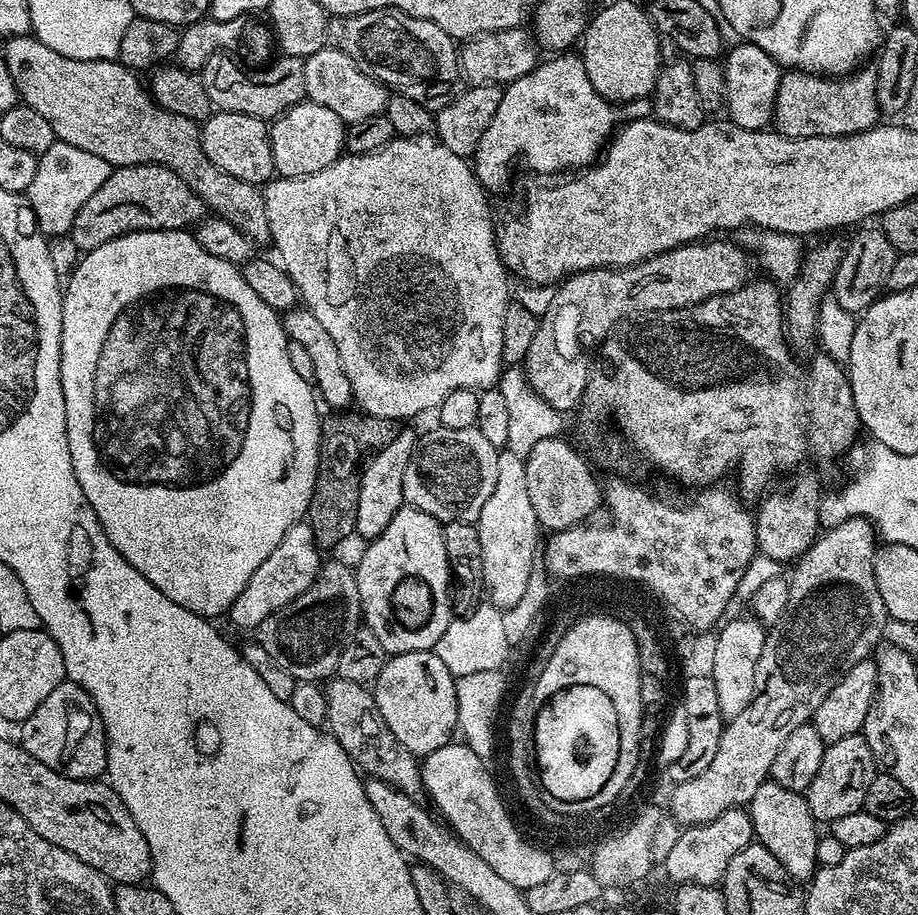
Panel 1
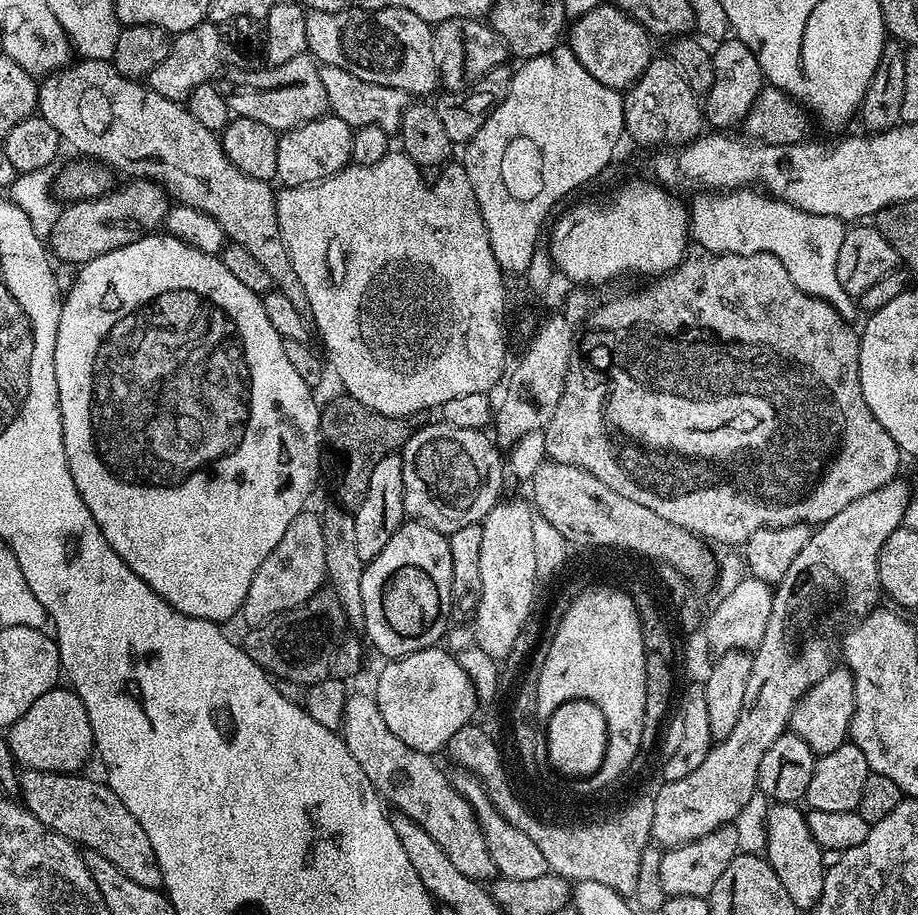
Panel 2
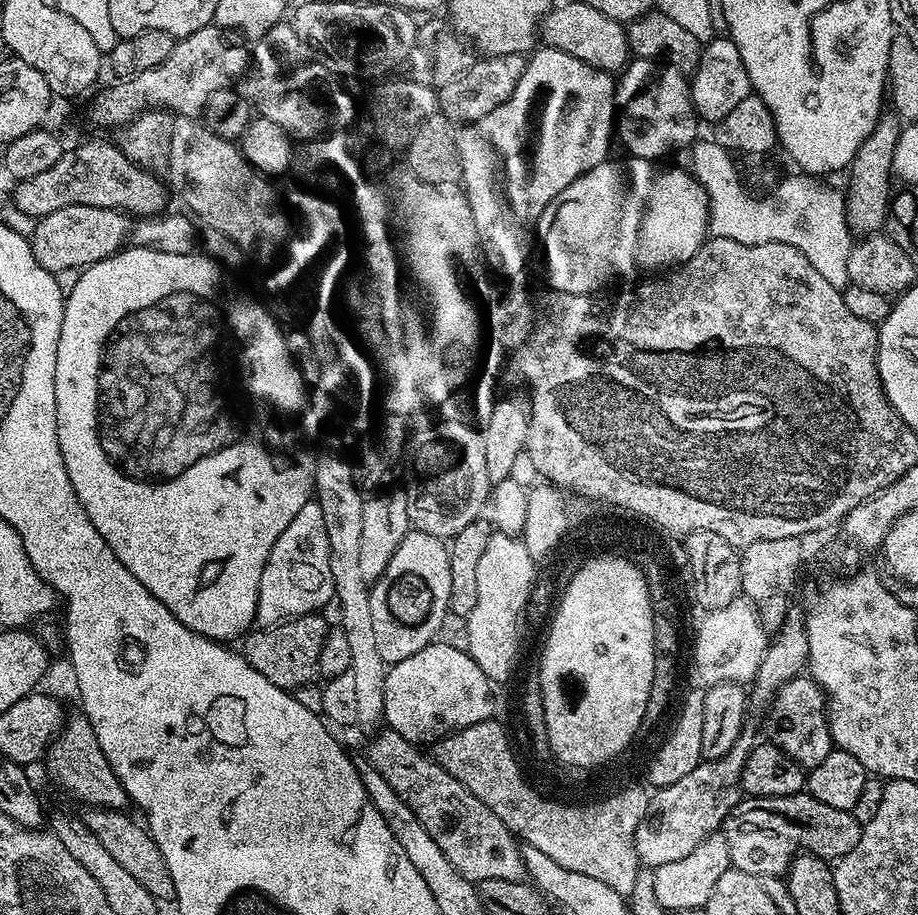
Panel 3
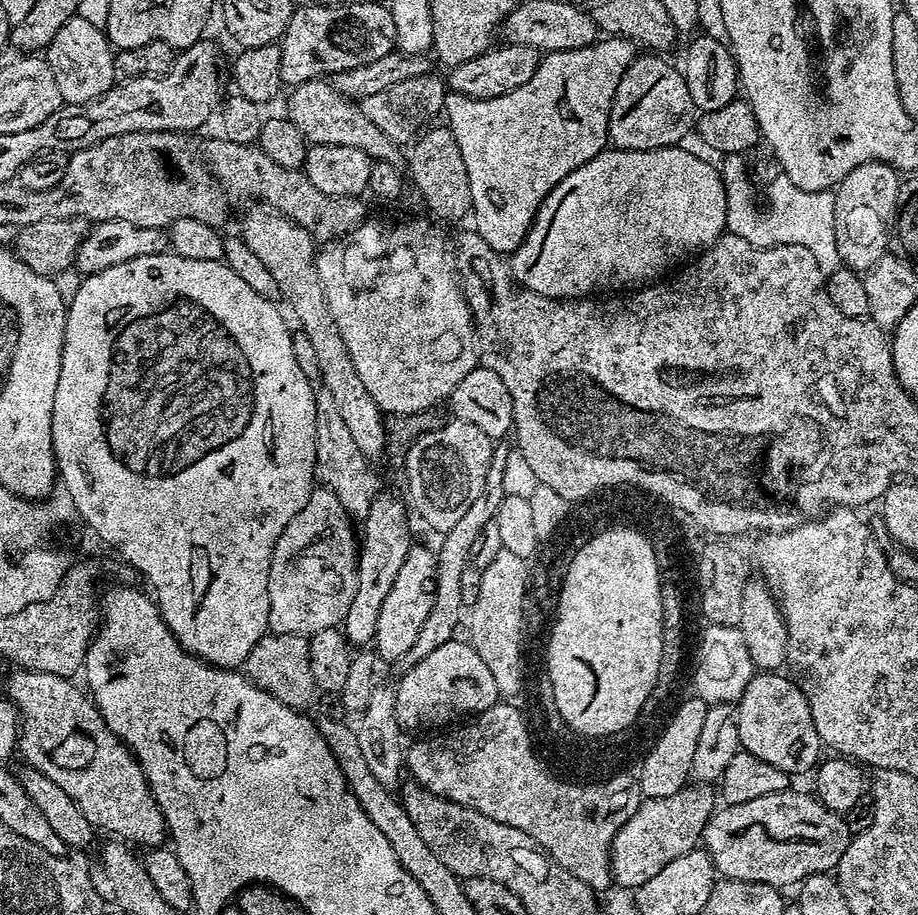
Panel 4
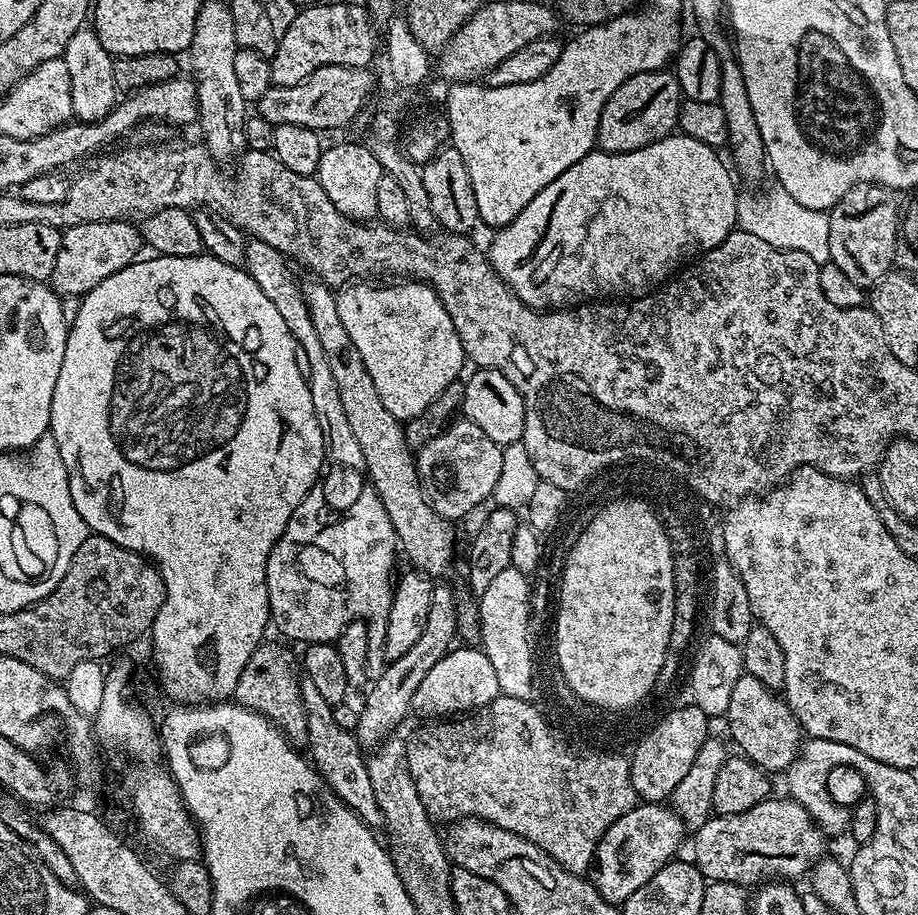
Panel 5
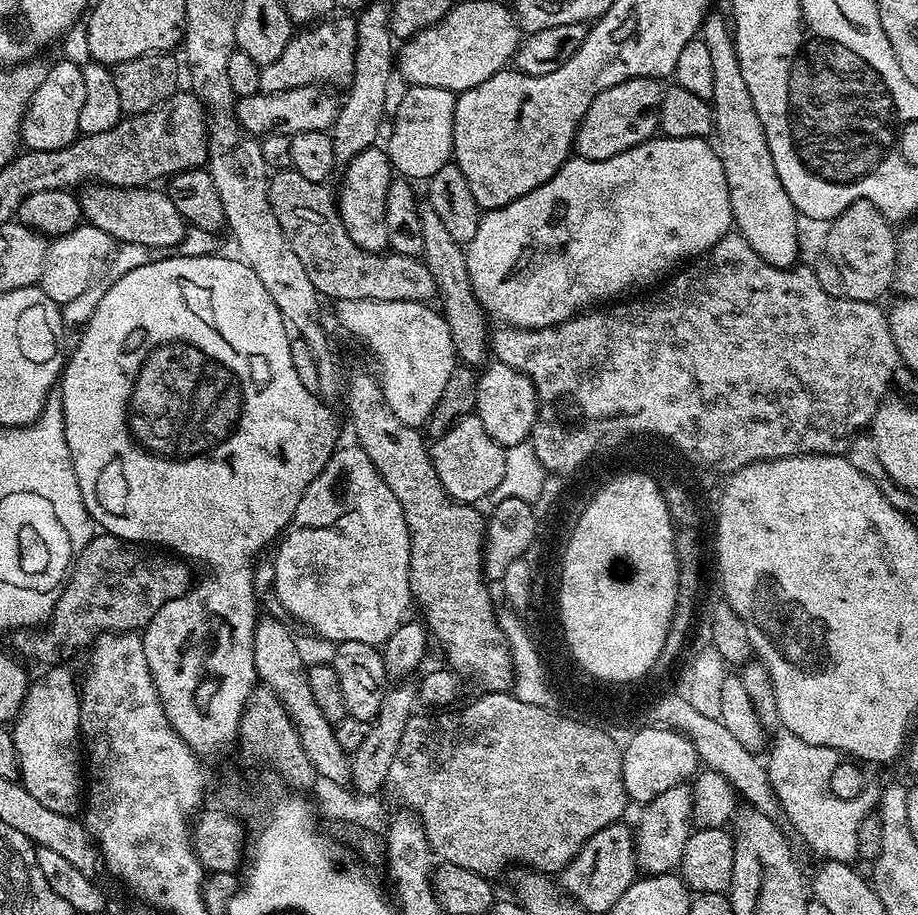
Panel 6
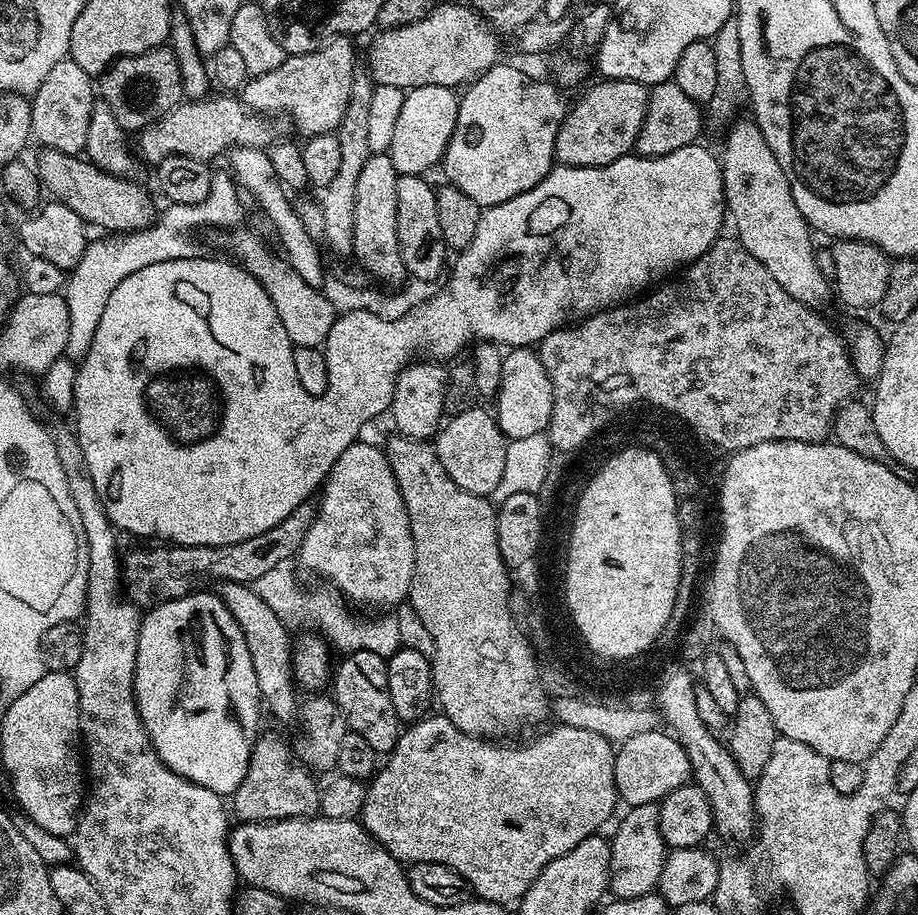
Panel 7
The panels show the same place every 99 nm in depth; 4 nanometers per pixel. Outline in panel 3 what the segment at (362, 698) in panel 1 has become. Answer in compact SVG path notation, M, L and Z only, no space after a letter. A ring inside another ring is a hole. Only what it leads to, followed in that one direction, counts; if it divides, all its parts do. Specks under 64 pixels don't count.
M391 730L383 731L377 731L375 733L375 735L377 734L376 740L369 742L367 763L372 764L374 770L378 770L378 774L382 774L382 778L386 778L386 782L390 782L394 794L398 794L398 798L402 798L402 802L406 802L406 806L410 806L410 810L414 810L418 822L422 822L422 826L426 826L426 834L430 834L430 838L434 838L434 842L438 842L438 850L442 850L442 854L446 854L446 858L450 858L450 866L454 866L454 870L458 870L458 874L462 874L462 878L473 882L490 878L524 880L526 876L524 860L520 857L517 837L512 835L512 831L505 826L502 818L498 818L498 814L494 814L490 810L490 806L486 806L481 800L474 798L474 794L470 794L470 790L466 790L466 786L462 786L462 782L458 782L458 778L454 778L442 765L437 764L429 753L428 756L424 753L427 751L421 750L406 738L402 738L402 734Z

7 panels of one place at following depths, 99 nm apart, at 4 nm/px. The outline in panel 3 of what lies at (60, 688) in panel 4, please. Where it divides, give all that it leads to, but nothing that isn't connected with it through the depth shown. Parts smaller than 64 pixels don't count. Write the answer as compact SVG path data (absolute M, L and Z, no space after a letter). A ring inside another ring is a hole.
M76 714L72 721L65 723L53 739L47 753L46 765L52 780L61 784L70 795L82 803L88 804L89 809L111 808L124 810L130 801L118 774L106 762L106 754L102 754L102 746L98 746L98 738L90 726L90 722L82 714Z

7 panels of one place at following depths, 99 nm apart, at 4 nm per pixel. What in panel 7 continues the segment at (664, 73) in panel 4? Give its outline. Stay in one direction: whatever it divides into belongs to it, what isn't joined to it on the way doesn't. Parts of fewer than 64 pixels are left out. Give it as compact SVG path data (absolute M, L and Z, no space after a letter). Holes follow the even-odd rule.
M597 79L597 84L564 114L556 139L557 165L566 168L601 168L635 149L647 114L649 85L636 80Z

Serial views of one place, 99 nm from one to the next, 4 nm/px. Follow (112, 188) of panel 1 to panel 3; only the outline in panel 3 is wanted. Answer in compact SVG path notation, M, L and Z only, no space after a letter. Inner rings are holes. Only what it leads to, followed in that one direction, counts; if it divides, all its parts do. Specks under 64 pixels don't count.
M62 206L62 210L54 210L54 214L37 219L30 243L34 258L38 258L38 266L47 272L61 274L71 268L89 268L94 262L105 260L121 251L129 239L132 226L133 221L127 212L106 210L98 206Z

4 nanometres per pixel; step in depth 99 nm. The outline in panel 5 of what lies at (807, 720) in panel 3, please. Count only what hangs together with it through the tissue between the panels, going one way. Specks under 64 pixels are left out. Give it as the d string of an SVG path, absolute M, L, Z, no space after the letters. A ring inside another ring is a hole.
M742 675L730 694L730 706L726 713L731 743L737 744L739 751L769 774L783 773L796 760L802 751L800 723L794 718L790 706L773 689L767 688L758 678Z

